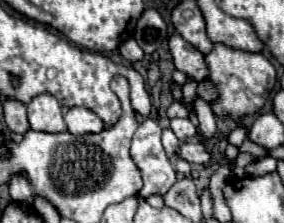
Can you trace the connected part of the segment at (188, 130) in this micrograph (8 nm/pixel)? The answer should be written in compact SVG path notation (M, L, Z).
M175 118L175 120L171 120L171 130L175 132L175 136L179 140L189 140L189 138L197 136L197 126L189 118Z

